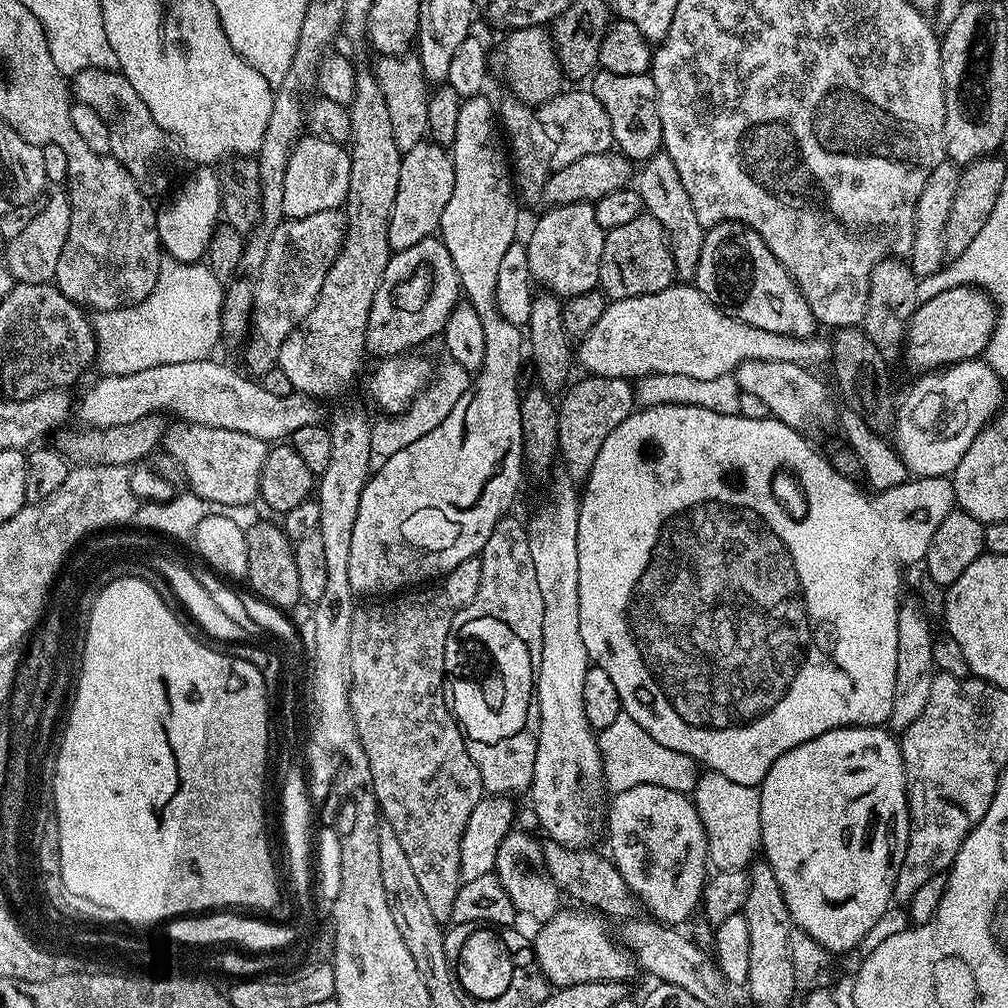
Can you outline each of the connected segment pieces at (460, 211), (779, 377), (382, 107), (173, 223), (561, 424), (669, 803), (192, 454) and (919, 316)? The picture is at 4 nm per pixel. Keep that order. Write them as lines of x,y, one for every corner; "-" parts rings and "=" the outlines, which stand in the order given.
479,94
465,99
458,110
458,134
456,141
450,146
452,161
454,162
454,194
450,194
450,202
446,202
446,210
442,210
440,227
438,229
439,239
444,241
446,250
450,250
450,258
454,258
454,266
458,270
461,289
466,293
469,303
478,310
478,318
482,318
482,330
486,334
486,358
484,365
475,373
470,384
470,391
458,398
458,406
450,410
450,414
442,422
442,426
434,426
430,434
418,438
418,442
410,442
403,450
398,450
394,458
390,458
382,467
375,469
369,475
366,486
362,490
362,502
358,502
358,518
354,521
354,535
350,542
350,586
353,593
364,598
384,598
389,594
399,593
401,590
411,589
413,586
420,586
423,580
432,580
447,576
454,566
466,562
466,558
480,556
484,551
490,534
494,534
494,526
509,515
512,503
520,492
520,479
524,476
526,461
524,458
524,439
522,438
522,410
520,409
520,367
526,364
526,336
517,325
512,324
501,314
496,305
496,287
498,286
498,266
502,266
502,258
506,250
510,250
512,244
517,243
516,236
516,200
517,193
514,191
514,176
510,171
510,156
506,151
506,140
502,135
501,125
498,123
498,108
495,103
491,104
484,94
=
747,360
746,362
742,362
738,365
734,373
737,385
739,386
741,392
745,392
746,394
754,394
754,398
758,398
762,402
766,402
769,413
771,413
771,415
775,417
775,419
786,422
786,426
790,426
791,428
797,430
808,430
804,428
824,428
828,423
831,422
831,420
833,423
833,421
837,419
838,412
835,407
832,409
832,400
830,397
828,397
828,388
823,384
822,381
819,380
818,377
815,376
816,374
817,373
815,371
803,368
802,366
798,366
794,362
762,362
761,360
=
364,70
356,73
356,89
354,98
348,108
352,139
350,141
350,190
346,201
348,217
348,234
344,237
344,245
334,262
334,266
326,274
326,282
322,282
322,290
318,294
318,302
310,314
282,342
278,367
286,378
290,378
293,389
305,396
336,396
344,392
352,384
360,363
366,360
366,330
370,318
370,306
374,306
374,294
384,277
388,265
390,249
388,246
388,223
394,206
394,198
398,194
398,174
400,173
400,157
402,149
394,142
394,126
390,126
390,110
386,110
386,98
382,98
382,86
378,86
375,75
=
196,166
191,170
180,193
156,213
161,249
180,264
195,264
205,259
211,238
222,220
221,177
216,177
212,173
215,171
208,166
=
591,374
583,378
585,380
578,381
576,385
573,383
559,397
561,400
558,400
559,459
562,464
564,460
564,468
568,471
565,472
567,479
573,482
587,481
590,470
594,470
594,460
598,458
598,450
602,450
602,442
606,442
606,438
610,438
612,431
627,416
632,415
638,404
631,379
623,376
610,378
=
639,784
633,788
624,786
622,790
617,794
616,797
611,800
606,808
606,826
608,822
608,844
612,847
610,851
610,859
615,864
616,869
622,874
622,878
626,878
628,888
631,890
632,895
636,897
637,901
641,905
644,904
653,912
657,921
663,922
669,926
680,926
683,925
683,920
691,914
692,911
699,909
702,904
702,897
704,894
704,886
710,875
710,863
709,863
709,852
707,844
707,835
704,833
703,824
700,821
698,810
693,801
689,799
685,793
675,792
674,790
668,790
662,785
646,785
=
172,422
167,425
162,448
180,463
190,492
198,498
240,506
253,503
260,495
260,475
269,450
265,441
238,430
=
971,286
967,288
951,288
950,290
942,290
937,296
931,296
929,300
923,301
917,307
915,314
908,319
908,333
904,335
904,342
902,345
903,352
902,356
908,359
908,364
912,368
917,368
917,373
928,374
933,370
943,370
954,364
961,364
964,360
974,360
983,357
984,347
990,342
992,337
992,332
996,328
996,305
992,302
992,297
986,292
981,292
978,288
973,288

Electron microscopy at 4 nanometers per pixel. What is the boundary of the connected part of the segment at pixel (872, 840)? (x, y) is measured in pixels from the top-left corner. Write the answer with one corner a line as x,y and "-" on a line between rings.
883,727
875,728
835,728
826,734
818,734
818,738
810,738
810,742
802,742
794,746
766,774
759,784
761,798
761,840
762,856
774,870
774,878
778,878
778,886
784,895
788,913
792,916
793,925
801,928
814,942
818,942
829,954
848,952
856,948
876,928
876,923
888,912
888,904
893,903
892,887
894,878
898,878
898,866
902,866
902,858
906,854
908,841
908,781
904,778
904,759
900,753
897,737

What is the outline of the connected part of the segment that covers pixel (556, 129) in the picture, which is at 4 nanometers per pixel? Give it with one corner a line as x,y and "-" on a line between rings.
565,90
553,100
539,105
534,112
538,121
538,128
544,132
552,132
552,160
550,164
553,169
562,166
570,166
570,162
578,162
578,158
586,158
586,154
602,154
613,147
612,127
610,118
594,98
591,90
584,92
571,92

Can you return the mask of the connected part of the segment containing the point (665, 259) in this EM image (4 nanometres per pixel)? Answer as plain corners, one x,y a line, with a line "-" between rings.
642,214
623,226
614,226
605,231
599,287
604,288
608,298
625,300
646,294
658,294
672,287
676,279
674,254
670,250
666,230
662,222
658,222
658,218

